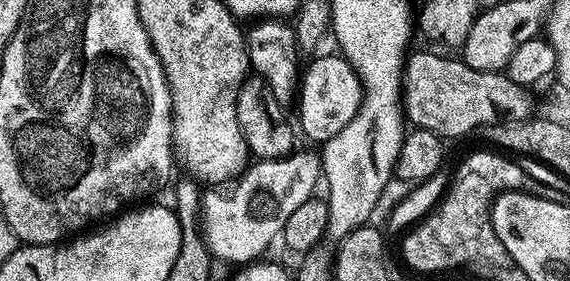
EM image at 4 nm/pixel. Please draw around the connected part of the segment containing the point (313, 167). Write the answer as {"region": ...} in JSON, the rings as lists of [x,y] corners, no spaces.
{"region":[[[295,152],[285,159],[266,160],[266,173],[282,173],[282,185],[274,191],[280,191],[278,197],[278,211],[272,215],[270,221],[260,219],[252,221],[248,215],[242,215],[242,219],[220,219],[216,221],[212,215],[216,213],[216,207],[210,207],[208,213],[208,225],[201,230],[203,241],[211,256],[221,262],[237,265],[248,265],[255,262],[272,243],[281,236],[284,223],[301,203],[311,200],[317,183],[321,180],[321,158],[317,154]]]}

